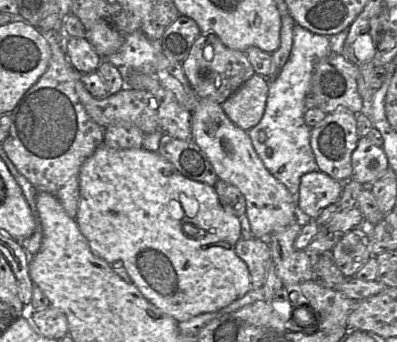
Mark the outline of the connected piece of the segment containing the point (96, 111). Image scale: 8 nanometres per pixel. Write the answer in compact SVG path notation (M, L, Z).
M80 75L75 81L75 91L88 115L104 129L119 122L129 122L145 135L161 130L158 101L149 91L123 88L113 95L97 99L85 88Z

